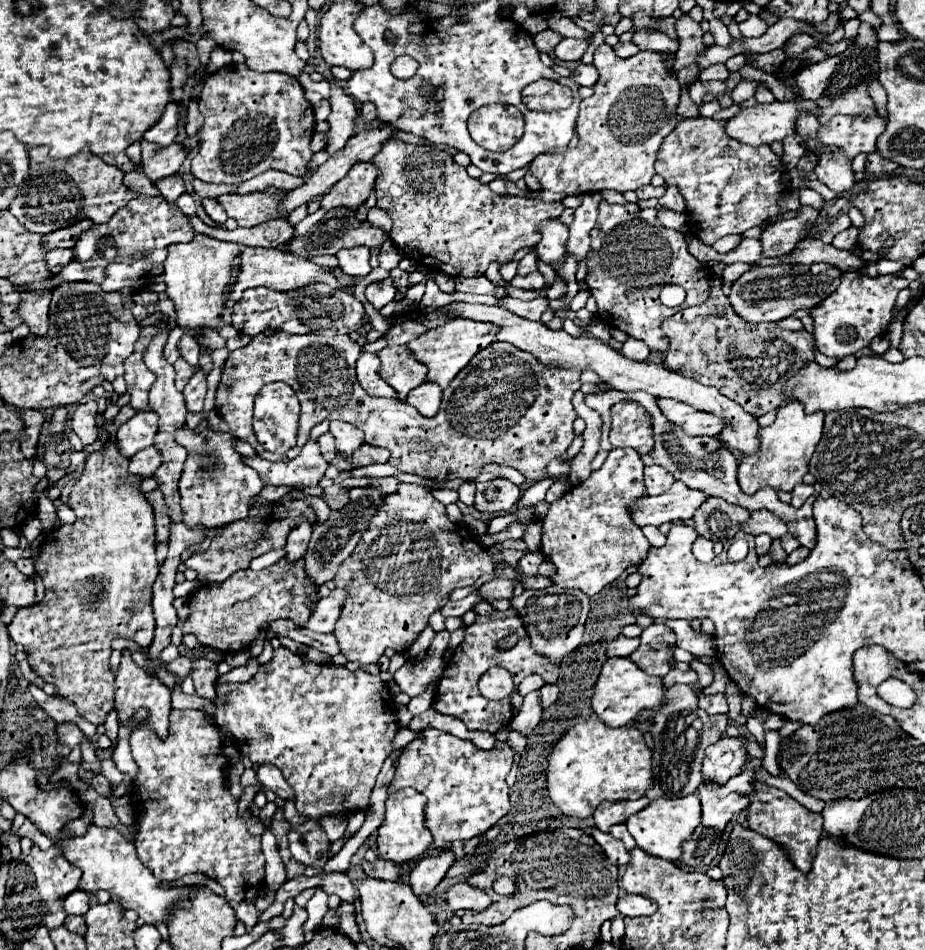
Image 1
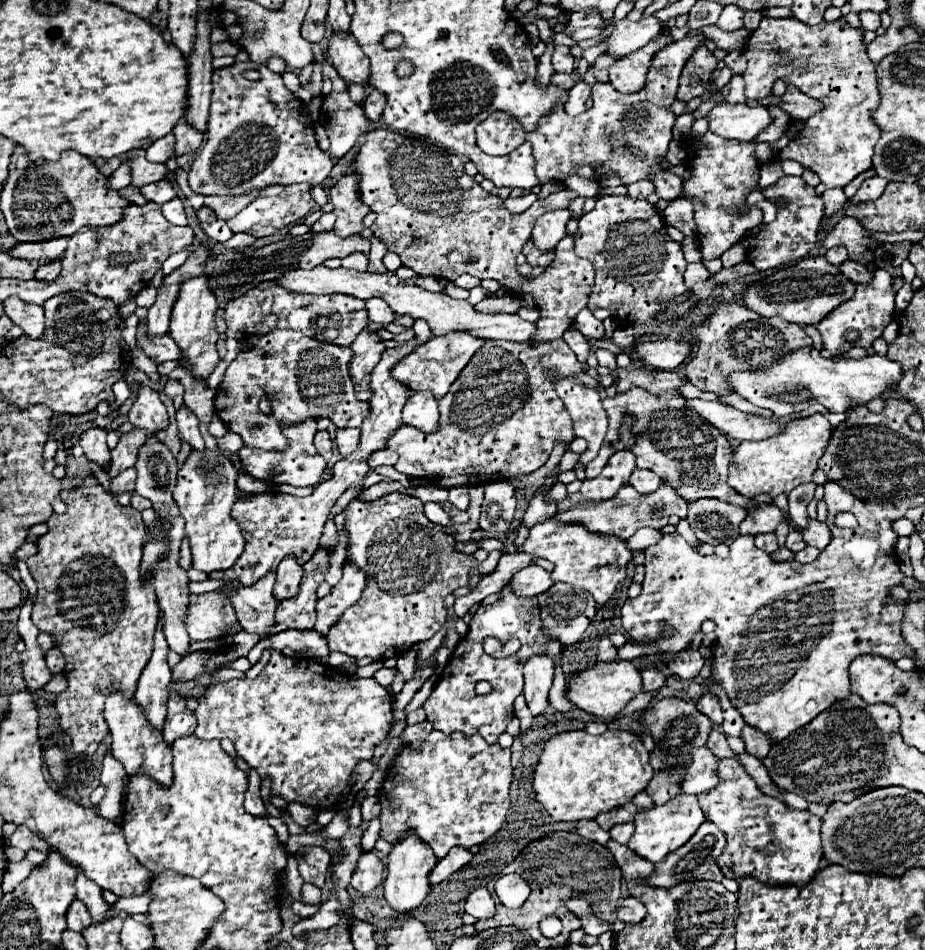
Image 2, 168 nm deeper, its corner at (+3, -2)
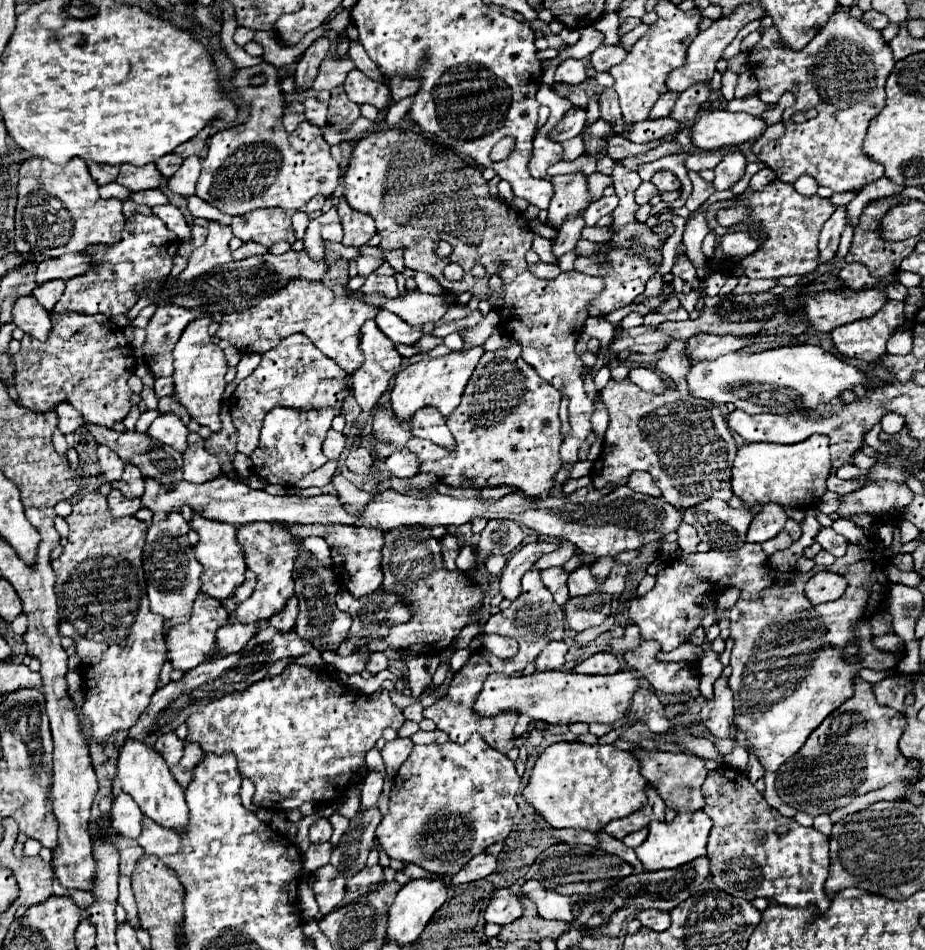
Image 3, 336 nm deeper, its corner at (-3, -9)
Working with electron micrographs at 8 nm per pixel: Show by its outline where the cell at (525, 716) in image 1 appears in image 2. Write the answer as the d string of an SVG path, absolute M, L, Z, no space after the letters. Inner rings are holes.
M536 655L524 665L524 697L532 715L540 715L548 707L548 691L552 687L554 663Z

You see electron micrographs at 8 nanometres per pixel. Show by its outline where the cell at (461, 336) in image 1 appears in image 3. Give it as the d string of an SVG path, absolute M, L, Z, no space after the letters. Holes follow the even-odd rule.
M472 348L468 352L452 352L448 356L442 358L424 358L416 364L410 364L408 368L404 368L398 376L396 376L396 384L392 390L392 410L396 414L398 420L410 420L412 414L416 414L416 410L426 408L426 406L434 406L438 408L438 412L442 416L450 416L452 410L460 404L462 392L476 368L476 364L480 362L480 356L484 354L482 348Z

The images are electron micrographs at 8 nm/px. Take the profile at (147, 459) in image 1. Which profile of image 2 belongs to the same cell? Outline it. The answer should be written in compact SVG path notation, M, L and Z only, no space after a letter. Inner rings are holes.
M134 467L122 471L122 475L116 475L116 477L112 479L112 491L114 491L114 493L134 491L134 479L136 479L136 471L134 471Z

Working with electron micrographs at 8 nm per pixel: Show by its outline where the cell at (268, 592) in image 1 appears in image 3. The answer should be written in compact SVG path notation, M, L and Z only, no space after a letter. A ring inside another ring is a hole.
M198 594L194 608L192 608L192 616L188 622L174 626L172 630L166 632L166 652L168 652L168 660L172 662L172 668L188 672L192 668L196 668L200 662L204 662L216 648L216 630L228 620L228 612L222 608L220 602L216 602L214 598L208 598L204 594Z

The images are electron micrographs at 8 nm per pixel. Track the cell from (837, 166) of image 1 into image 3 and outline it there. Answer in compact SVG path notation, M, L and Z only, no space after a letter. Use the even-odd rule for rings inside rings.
M840 206L840 208L836 208L836 212L830 216L830 220L824 224L824 228L820 232L820 244L818 244L820 264L826 264L828 260L832 260L836 256L844 226L846 226L846 208Z

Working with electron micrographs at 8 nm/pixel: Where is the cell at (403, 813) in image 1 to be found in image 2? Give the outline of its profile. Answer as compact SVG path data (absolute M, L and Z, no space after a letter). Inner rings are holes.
M406 835L406 839L400 839L400 843L392 845L392 851L388 853L388 877L384 881L384 897L388 901L388 905L398 911L398 913L408 913L412 909L416 909L424 897L430 891L428 885L428 873L432 871L434 863L438 861L430 847L426 847L426 843L422 843L422 839L418 839L418 835Z

